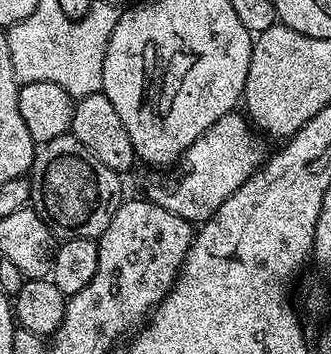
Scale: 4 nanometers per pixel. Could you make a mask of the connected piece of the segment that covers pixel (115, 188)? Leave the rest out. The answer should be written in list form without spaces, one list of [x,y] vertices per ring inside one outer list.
[[[73,134],[37,145],[28,179],[30,204],[58,238],[97,241],[124,199],[123,177],[108,170]]]

